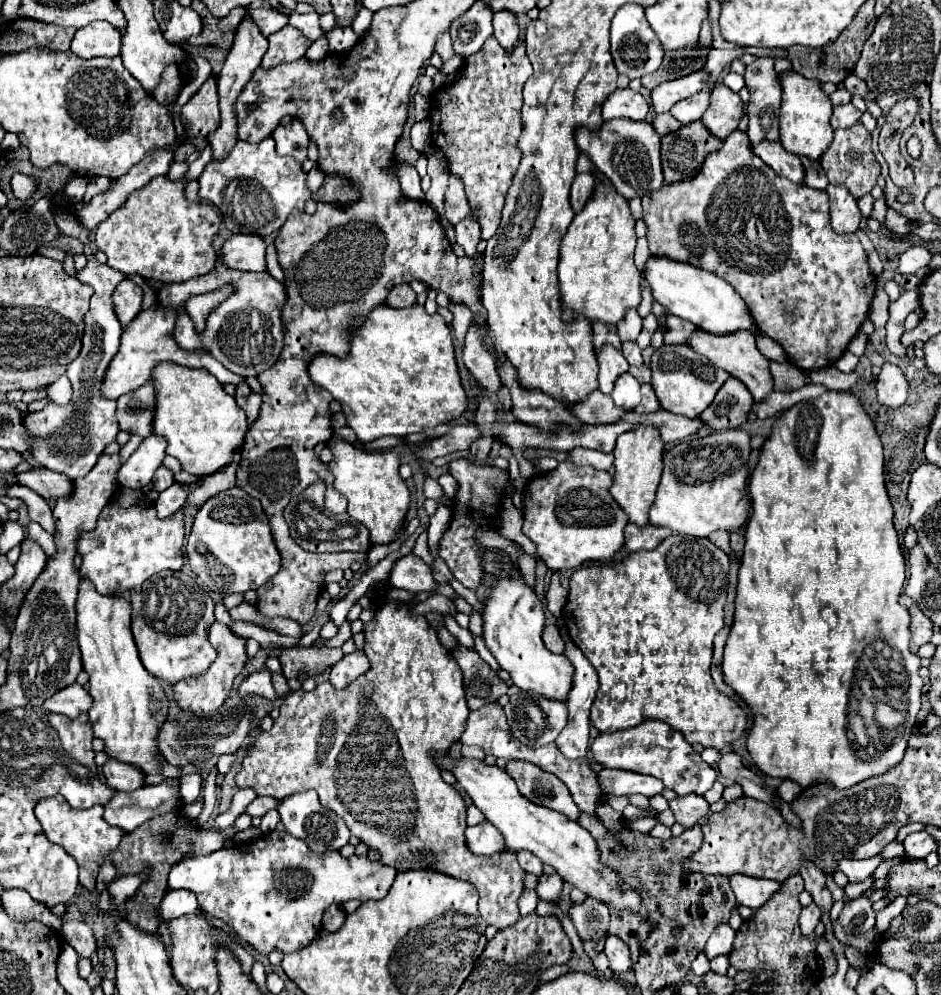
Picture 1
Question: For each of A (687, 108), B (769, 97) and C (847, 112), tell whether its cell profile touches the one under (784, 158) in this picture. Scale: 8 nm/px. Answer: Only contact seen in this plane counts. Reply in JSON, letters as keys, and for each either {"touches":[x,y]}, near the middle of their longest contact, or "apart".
{"A":"apart","B":{"touches":[766,140]},"C":"apart"}

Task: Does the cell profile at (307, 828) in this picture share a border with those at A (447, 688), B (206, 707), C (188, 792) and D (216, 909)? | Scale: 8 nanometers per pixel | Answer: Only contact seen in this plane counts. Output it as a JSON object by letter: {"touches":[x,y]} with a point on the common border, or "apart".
{"A":{"touches":[321,805]},"B":"apart","C":"apart","D":{"touches":[307,843]}}

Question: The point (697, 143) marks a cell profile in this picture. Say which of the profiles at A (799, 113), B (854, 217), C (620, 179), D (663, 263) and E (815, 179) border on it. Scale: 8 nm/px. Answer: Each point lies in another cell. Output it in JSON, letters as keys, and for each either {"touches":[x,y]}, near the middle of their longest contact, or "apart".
{"A":"apart","B":"apart","C":{"touches":[661,160]},"D":"apart","E":"apart"}

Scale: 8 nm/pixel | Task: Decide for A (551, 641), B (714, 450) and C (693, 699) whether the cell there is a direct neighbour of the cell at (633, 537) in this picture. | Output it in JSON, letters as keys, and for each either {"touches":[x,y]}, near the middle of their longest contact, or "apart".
{"A":"apart","B":{"touches":[660,526]},"C":{"touches":[653,548]}}

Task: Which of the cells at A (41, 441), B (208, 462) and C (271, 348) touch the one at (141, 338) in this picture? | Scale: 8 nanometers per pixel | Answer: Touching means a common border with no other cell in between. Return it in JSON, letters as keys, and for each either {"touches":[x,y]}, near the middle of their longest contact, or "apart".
{"A":{"touches":[106,367]},"B":{"touches":[186,366]},"C":{"touches":[196,351]}}

